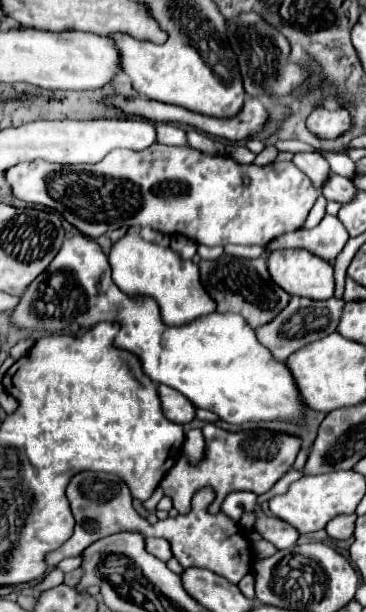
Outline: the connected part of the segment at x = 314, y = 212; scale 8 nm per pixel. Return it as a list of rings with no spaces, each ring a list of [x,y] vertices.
[[[321,195],[321,197],[317,199],[315,207],[311,209],[311,213],[309,213],[309,217],[307,217],[307,221],[305,221],[305,225],[303,225],[305,229],[313,229],[313,227],[315,227],[315,225],[325,217],[325,203],[327,203],[327,201],[325,201],[325,197]]]

